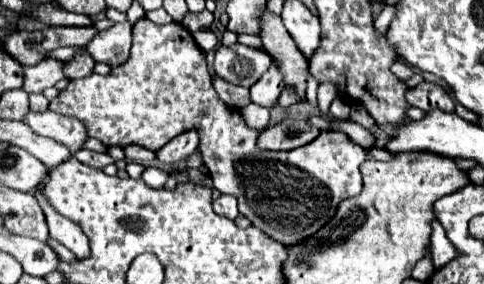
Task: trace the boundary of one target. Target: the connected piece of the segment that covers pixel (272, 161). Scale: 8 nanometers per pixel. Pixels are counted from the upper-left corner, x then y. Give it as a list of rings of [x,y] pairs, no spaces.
[[[141,18],[141,20],[133,26],[133,52],[131,52],[131,56],[129,56],[127,62],[121,64],[121,66],[117,66],[117,68],[111,68],[111,72],[109,72],[107,76],[91,74],[91,76],[87,76],[87,78],[69,80],[67,88],[63,88],[63,90],[59,92],[59,96],[53,98],[53,100],[49,102],[49,110],[85,122],[85,128],[89,128],[89,136],[91,136],[91,138],[97,138],[97,140],[103,142],[105,146],[139,144],[139,146],[149,148],[149,150],[153,150],[153,152],[157,152],[159,148],[163,148],[171,138],[179,136],[181,132],[191,130],[191,128],[197,128],[197,130],[199,130],[199,138],[201,138],[199,150],[201,150],[203,160],[205,160],[205,166],[209,168],[209,174],[211,174],[211,178],[213,178],[213,186],[215,186],[221,194],[231,194],[231,196],[235,196],[235,198],[239,200],[239,212],[245,214],[245,216],[251,220],[253,226],[257,226],[259,230],[263,230],[265,234],[269,234],[271,238],[275,238],[277,242],[281,242],[281,244],[285,244],[285,246],[297,244],[297,242],[301,242],[303,238],[315,234],[329,218],[333,218],[333,212],[337,210],[339,202],[345,200],[345,198],[357,196],[357,194],[361,192],[361,186],[363,186],[359,166],[367,160],[367,152],[365,152],[361,146],[353,144],[353,142],[347,138],[347,134],[343,134],[343,132],[321,132],[313,142],[309,142],[309,144],[297,148],[297,150],[289,150],[289,152],[265,152],[265,150],[259,150],[259,148],[255,146],[255,140],[257,140],[257,136],[259,136],[259,130],[249,128],[249,126],[245,124],[245,120],[241,118],[239,110],[233,108],[233,106],[227,106],[227,104],[217,96],[217,92],[215,92],[215,88],[213,88],[213,84],[211,84],[211,76],[209,76],[209,72],[207,72],[205,58],[201,56],[201,52],[199,52],[195,40],[193,40],[193,36],[191,36],[191,32],[189,32],[185,26],[181,26],[179,22],[171,22],[171,24],[161,26],[161,24],[155,24],[155,22],[147,20],[147,18]]]

